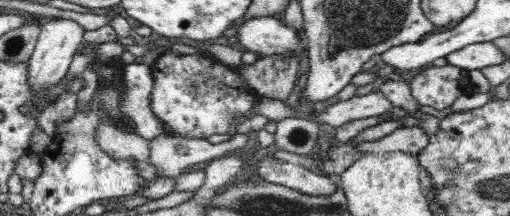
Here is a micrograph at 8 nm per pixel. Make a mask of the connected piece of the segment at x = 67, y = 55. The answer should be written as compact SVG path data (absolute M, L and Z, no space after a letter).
M52 17L51 20L40 26L40 36L35 50L28 60L30 84L36 92L41 92L41 88L53 86L67 74L73 55L81 47L84 32L85 28L75 20L59 17Z

